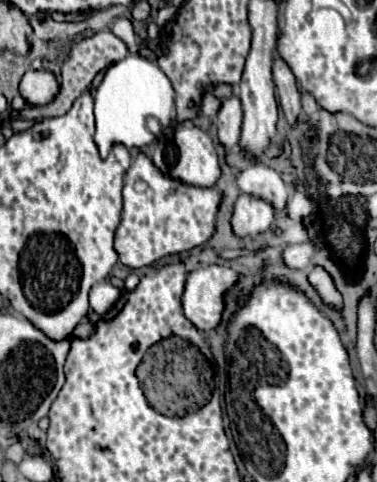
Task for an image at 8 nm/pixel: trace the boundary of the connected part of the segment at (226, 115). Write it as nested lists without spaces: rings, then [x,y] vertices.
[[[233,95],[231,99],[223,99],[223,107],[217,115],[217,137],[219,143],[225,149],[233,149],[239,143],[239,133],[241,133],[241,119],[243,119],[243,111],[241,111],[241,101]]]

